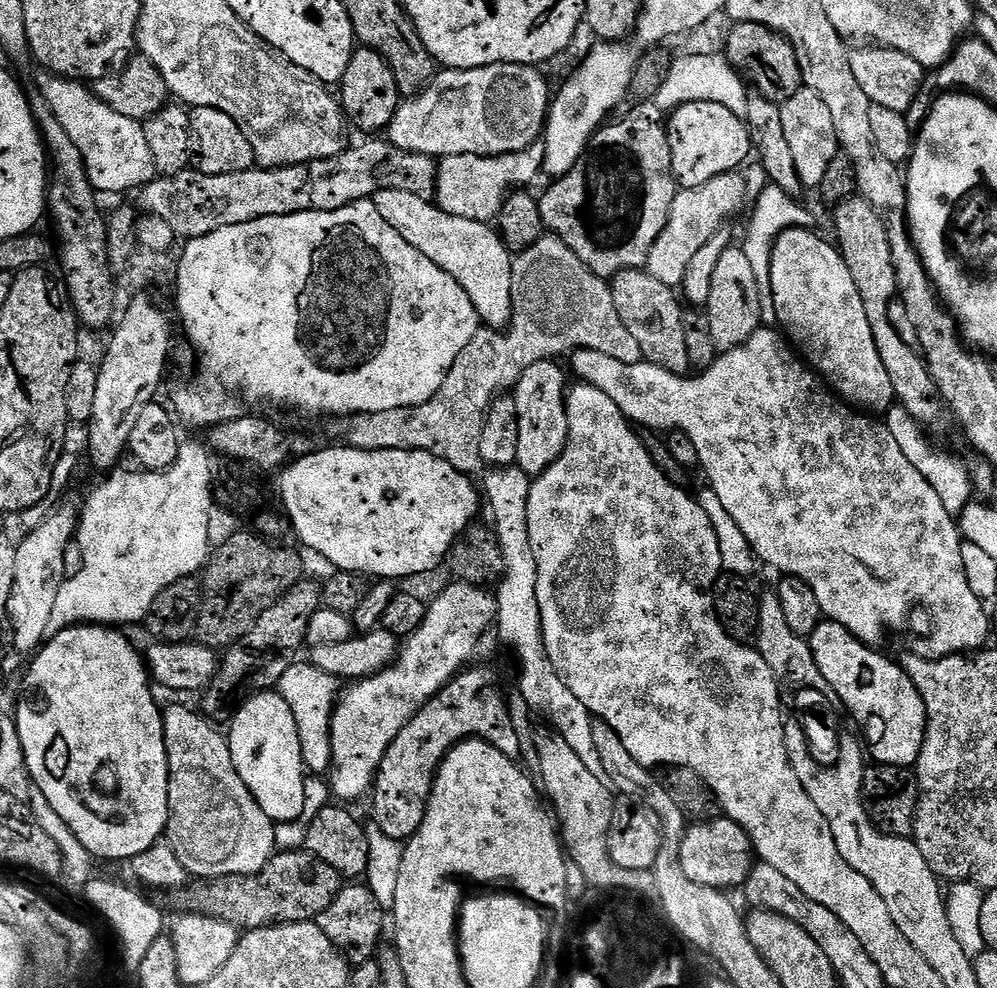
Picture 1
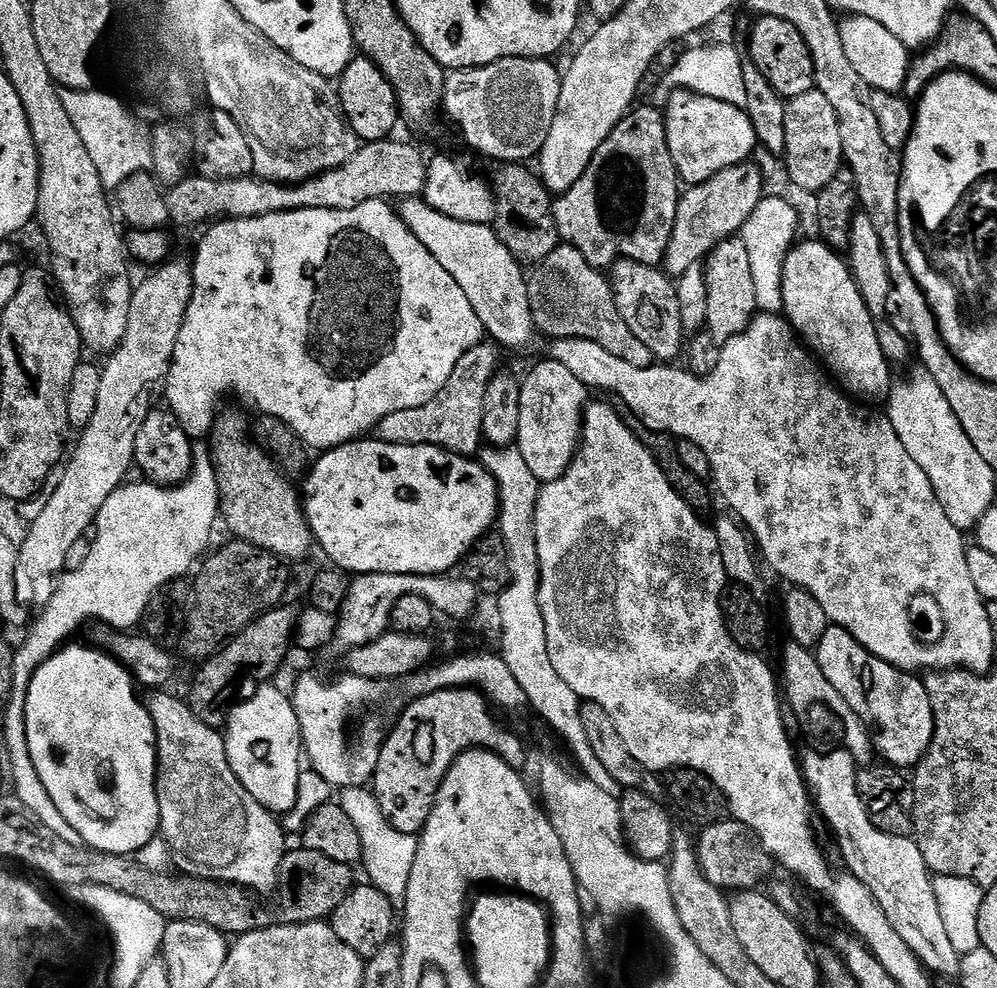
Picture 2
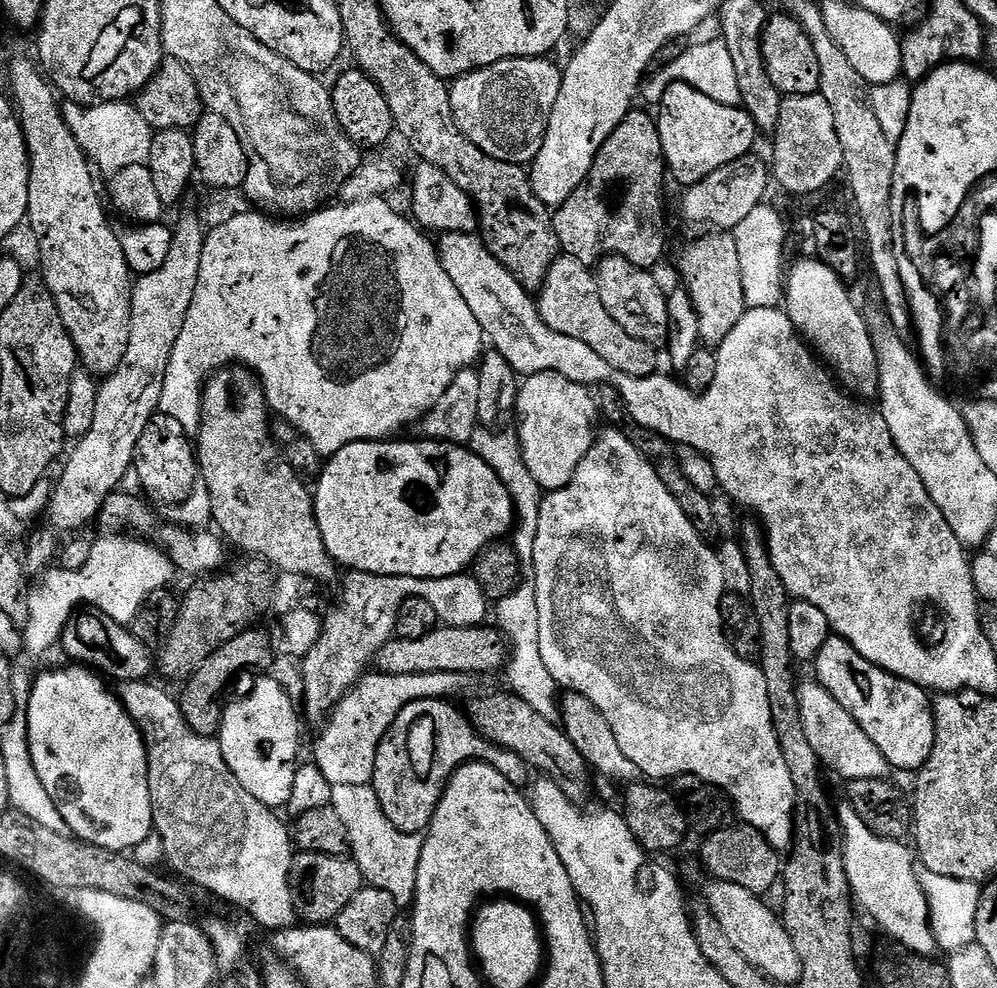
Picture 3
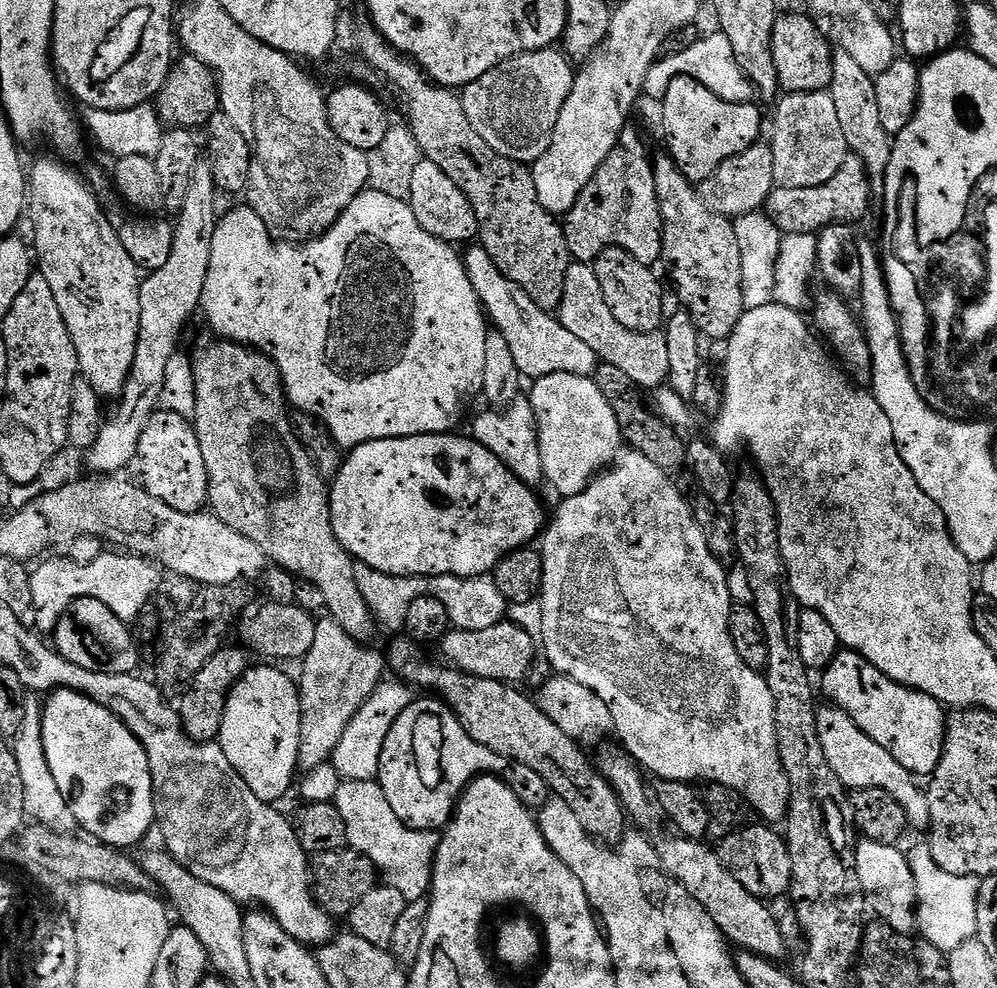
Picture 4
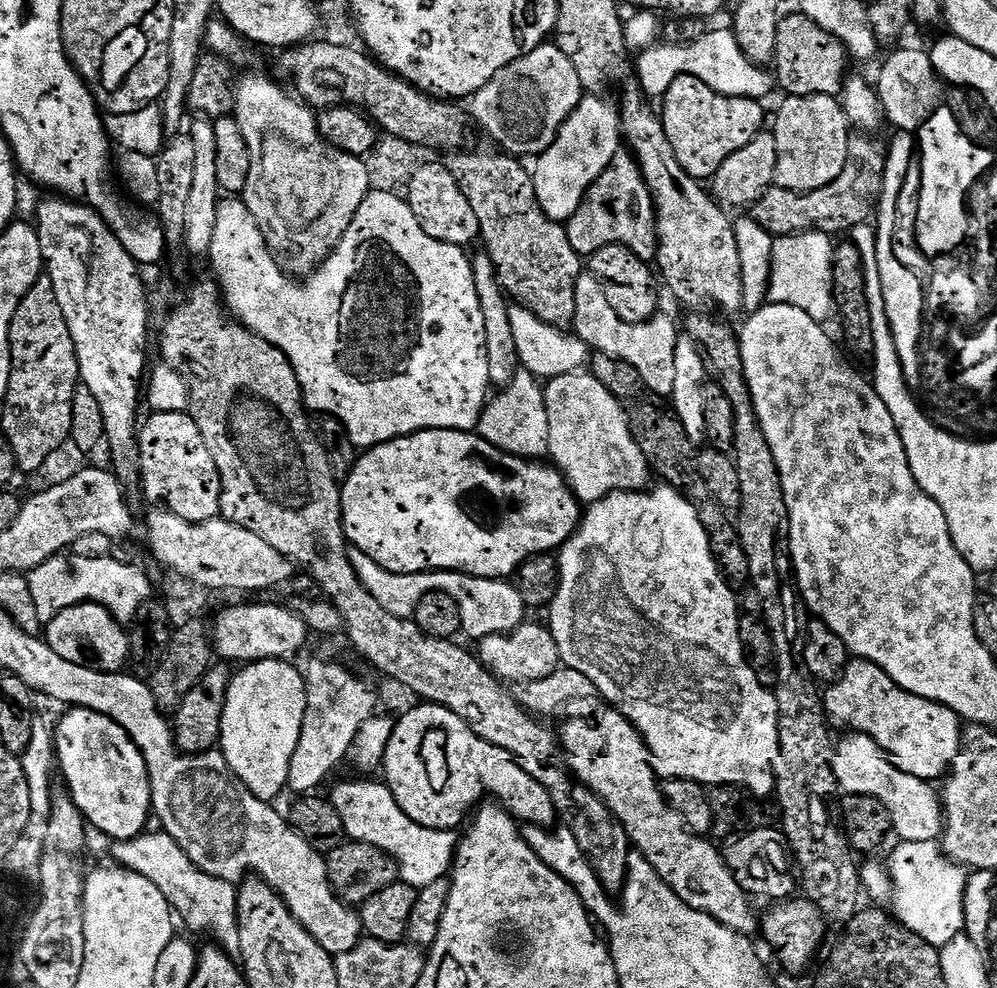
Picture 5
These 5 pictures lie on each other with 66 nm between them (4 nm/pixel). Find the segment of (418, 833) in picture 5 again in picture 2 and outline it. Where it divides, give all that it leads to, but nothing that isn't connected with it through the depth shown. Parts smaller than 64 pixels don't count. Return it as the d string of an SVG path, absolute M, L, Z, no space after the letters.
M363 785L343 788L339 796L340 807L349 815L362 841L361 865L367 874L365 877L373 887L382 890L394 906L403 903L408 889L410 872L413 869L414 860L417 858L419 837L394 830L392 824L382 814L380 803L377 802L376 795L371 789Z

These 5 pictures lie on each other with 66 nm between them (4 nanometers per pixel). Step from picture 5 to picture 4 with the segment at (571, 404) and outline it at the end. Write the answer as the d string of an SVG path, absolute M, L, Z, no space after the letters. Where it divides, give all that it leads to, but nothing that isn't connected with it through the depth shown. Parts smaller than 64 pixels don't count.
M546 374L535 377L533 384L536 385L530 399L536 415L544 480L557 492L557 497L582 494L588 483L601 475L622 451L618 418L614 418L610 402L606 402L592 376Z

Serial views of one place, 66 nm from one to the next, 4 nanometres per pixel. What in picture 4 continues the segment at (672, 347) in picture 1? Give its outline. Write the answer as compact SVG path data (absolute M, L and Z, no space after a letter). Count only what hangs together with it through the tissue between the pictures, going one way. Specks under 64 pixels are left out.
M607 248L598 254L594 267L598 286L602 286L602 294L606 298L606 306L610 306L614 318L618 318L622 326L635 332L654 332L665 323L664 288L649 265L638 262L638 258L626 250Z

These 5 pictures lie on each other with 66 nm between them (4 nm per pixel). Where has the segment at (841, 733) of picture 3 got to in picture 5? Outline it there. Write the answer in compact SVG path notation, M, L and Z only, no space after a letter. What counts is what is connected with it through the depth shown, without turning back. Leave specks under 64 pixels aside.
M844 734L844 737L835 741L836 753L832 759L832 769L836 775L836 780L840 783L841 793L849 796L873 796L881 800L890 810L892 815L892 827L895 835L901 841L910 842L930 842L939 841L942 836L942 825L944 823L944 813L942 811L942 796L936 792L931 783L922 778L914 778L914 774L906 774L895 764L883 750L873 742L869 736L859 734Z

